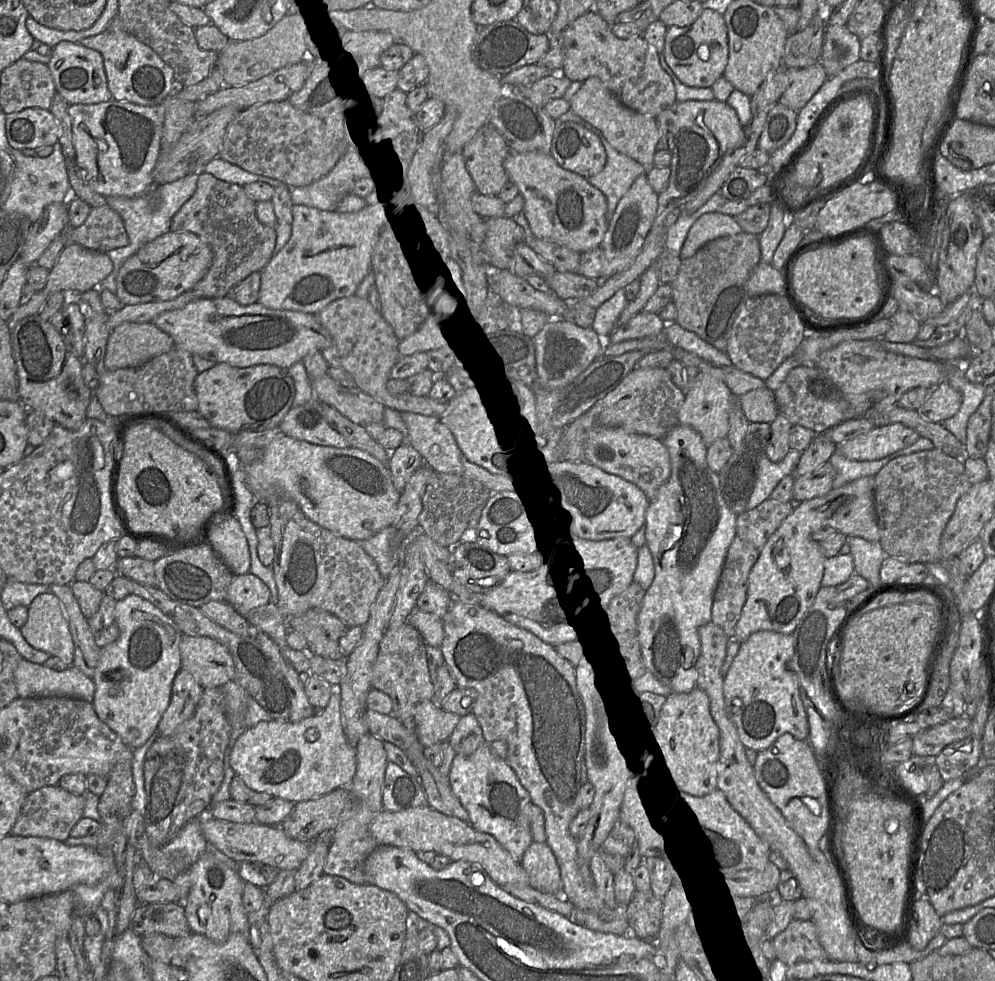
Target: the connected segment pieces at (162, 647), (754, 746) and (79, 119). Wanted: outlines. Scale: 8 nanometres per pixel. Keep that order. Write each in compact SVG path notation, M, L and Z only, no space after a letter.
M135 594L116 602L115 624L119 628L119 637L101 648L99 662L92 677L95 685L92 705L99 719L127 746L136 749L157 734L158 725L169 706L173 680L181 669L180 641L183 634L156 606Z
M759 631L740 644L738 654L724 677L723 692L727 714L747 749L762 751L785 733L797 740L808 741L809 722L799 693L799 680L791 669L793 656L791 634Z
M112 98L97 104L69 105L68 113L72 121L76 164L84 172L86 181L95 192L104 197L135 197L154 188L152 174L161 152L165 118L165 108L162 104L144 106Z

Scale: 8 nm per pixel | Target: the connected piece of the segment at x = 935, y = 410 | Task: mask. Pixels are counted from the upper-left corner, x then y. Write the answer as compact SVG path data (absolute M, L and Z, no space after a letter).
M945 380L932 389L930 397L917 411L926 421L942 423L959 411L961 403L961 393Z

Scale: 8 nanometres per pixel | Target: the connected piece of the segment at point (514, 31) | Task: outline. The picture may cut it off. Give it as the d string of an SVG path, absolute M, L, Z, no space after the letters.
M514 19L478 26L472 58L480 69L502 78L522 66L536 64L549 49L546 34L531 34Z

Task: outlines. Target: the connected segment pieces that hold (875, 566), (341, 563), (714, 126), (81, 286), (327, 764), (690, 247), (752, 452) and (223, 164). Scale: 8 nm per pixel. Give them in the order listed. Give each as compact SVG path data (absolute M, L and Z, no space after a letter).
M847 536L847 542L854 559L855 573L864 577L869 582L869 587L875 587L881 583L881 565L889 555L880 542L868 541L858 536Z
M290 499L268 500L271 537L275 547L272 563L278 589L277 608L285 618L300 615L310 609L328 611L339 617L348 627L364 627L369 620L371 606L385 584L374 559L356 540L338 536L309 520Z
M716 99L675 102L656 119L664 149L671 154L671 173L667 187L658 194L657 213L650 231L666 232L666 216L695 197L721 159L744 142L746 129L736 111L727 102Z
M67 242L62 249L54 267L49 270L46 285L37 291L25 304L20 305L11 318L7 321L10 331L25 317L38 315L41 306L48 296L54 292L72 290L73 292L84 292L92 288L98 288L113 269L113 264L105 252L87 249L75 242Z
M340 684L332 686L333 693L329 703L321 713L299 722L276 719L262 721L247 728L239 736L231 752L230 764L234 773L239 775L250 789L297 803L350 786L356 772L357 753L356 748L348 742L341 723Z
M719 212L705 213L691 226L680 252L680 259L692 257L711 240L743 232L734 217Z
M750 423L740 450L732 453L728 462L719 473L722 497L730 510L737 516L746 511L747 503L758 476L758 459L761 454L766 454L766 446L770 437L770 424Z
M220 156L209 161L203 167L203 171L225 182L241 186L254 181L266 182L274 188L279 185L285 185L285 183L278 179L246 171L241 167L222 159Z

